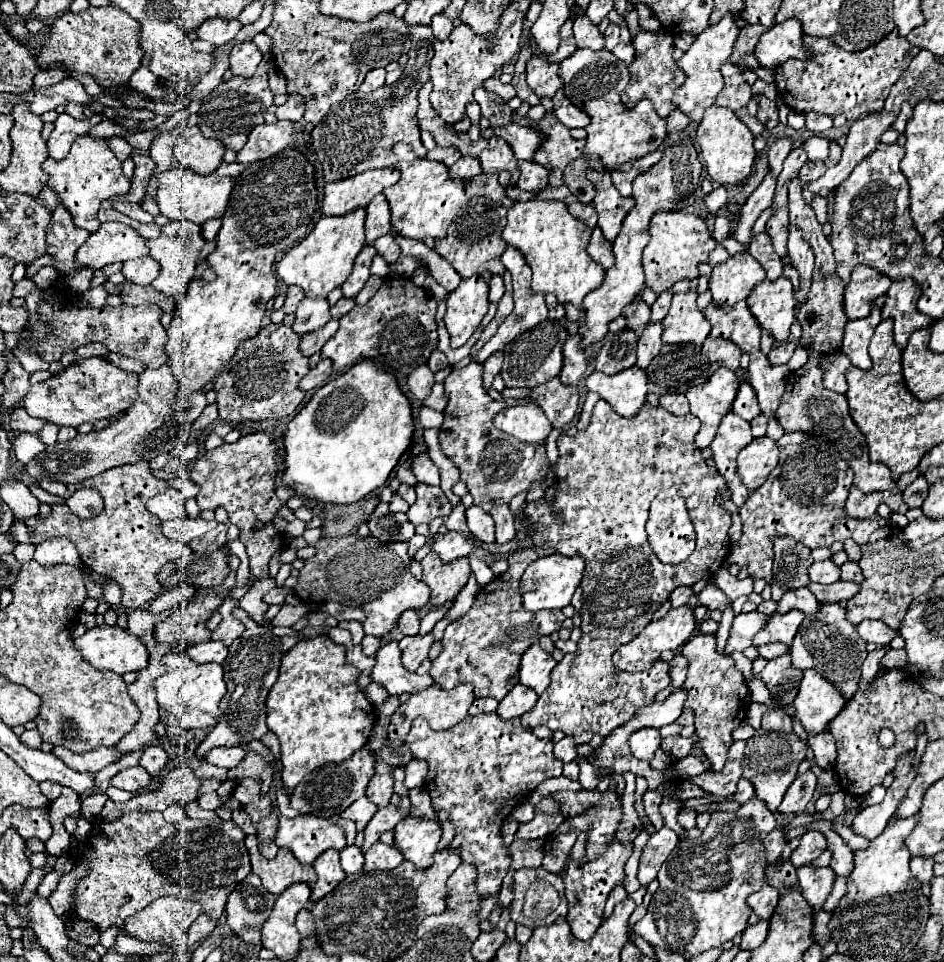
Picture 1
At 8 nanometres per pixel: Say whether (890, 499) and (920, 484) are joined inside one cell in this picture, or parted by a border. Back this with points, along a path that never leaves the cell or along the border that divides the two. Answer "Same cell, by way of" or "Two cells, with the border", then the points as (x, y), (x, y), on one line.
Two cells, with the border (902, 493), (903, 500), (910, 509)

